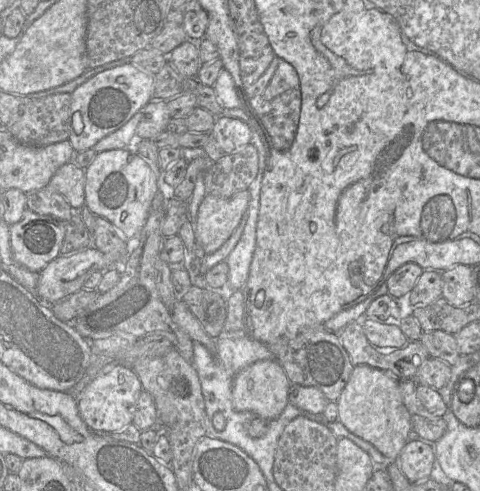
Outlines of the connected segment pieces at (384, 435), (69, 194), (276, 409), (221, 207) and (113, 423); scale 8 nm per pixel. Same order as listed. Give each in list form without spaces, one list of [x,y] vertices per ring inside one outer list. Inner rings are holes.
[[[369,365],[353,368],[349,380],[336,401],[339,422],[354,435],[372,444],[388,461],[395,461],[411,438],[411,415],[403,403],[399,380]]]
[[[74,161],[61,166],[44,189],[53,189],[60,193],[74,210],[85,205],[85,169]]]
[[[260,360],[241,370],[233,380],[232,402],[236,411],[249,411],[258,417],[271,421],[279,417],[289,403],[291,383],[275,360]]]
[[[248,190],[236,192],[229,198],[207,194],[198,209],[194,233],[204,252],[212,254],[231,236],[247,211]]]
[[[117,365],[91,380],[77,397],[80,417],[86,426],[96,433],[121,431],[132,424],[136,405],[142,391],[140,379],[134,369]]]

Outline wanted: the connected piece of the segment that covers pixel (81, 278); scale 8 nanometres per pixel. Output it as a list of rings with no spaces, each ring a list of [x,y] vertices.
[[[94,246],[59,255],[39,273],[37,296],[55,303],[83,289],[84,282],[95,271],[109,269],[115,269],[114,263]]]

